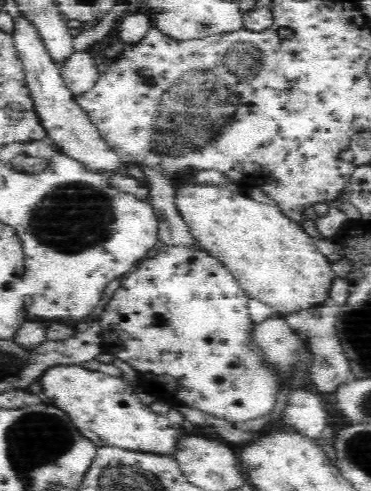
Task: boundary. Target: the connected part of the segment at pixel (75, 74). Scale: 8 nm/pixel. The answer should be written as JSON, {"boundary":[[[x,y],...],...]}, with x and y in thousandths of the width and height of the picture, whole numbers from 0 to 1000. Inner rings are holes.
{"boundary":[[[197,104],[162,126],[162,151],[175,175],[202,196],[240,185],[261,167],[256,118],[235,104]]]}

